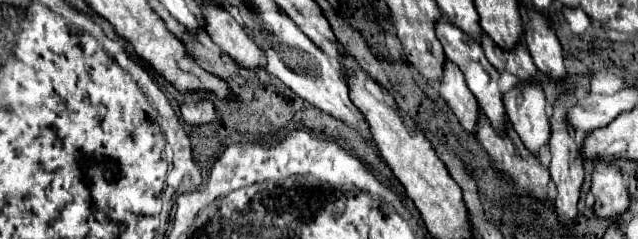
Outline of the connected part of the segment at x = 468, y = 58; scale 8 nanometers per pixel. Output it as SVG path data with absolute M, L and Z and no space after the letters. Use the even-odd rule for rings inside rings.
M441 16L441 20L437 22L437 38L439 42L443 44L443 50L445 50L445 56L449 60L453 60L461 72L465 74L465 80L467 80L467 86L471 88L471 92L475 94L477 102L479 102L479 108L487 114L487 118L491 120L493 128L497 130L505 130L505 108L503 108L503 96L499 92L499 86L497 86L497 80L499 80L499 72L489 64L489 60L485 58L483 54L483 48L481 44L471 38L471 36L465 36L465 32L461 32L461 28L457 28L455 24L449 24L449 20L445 20L445 16Z

